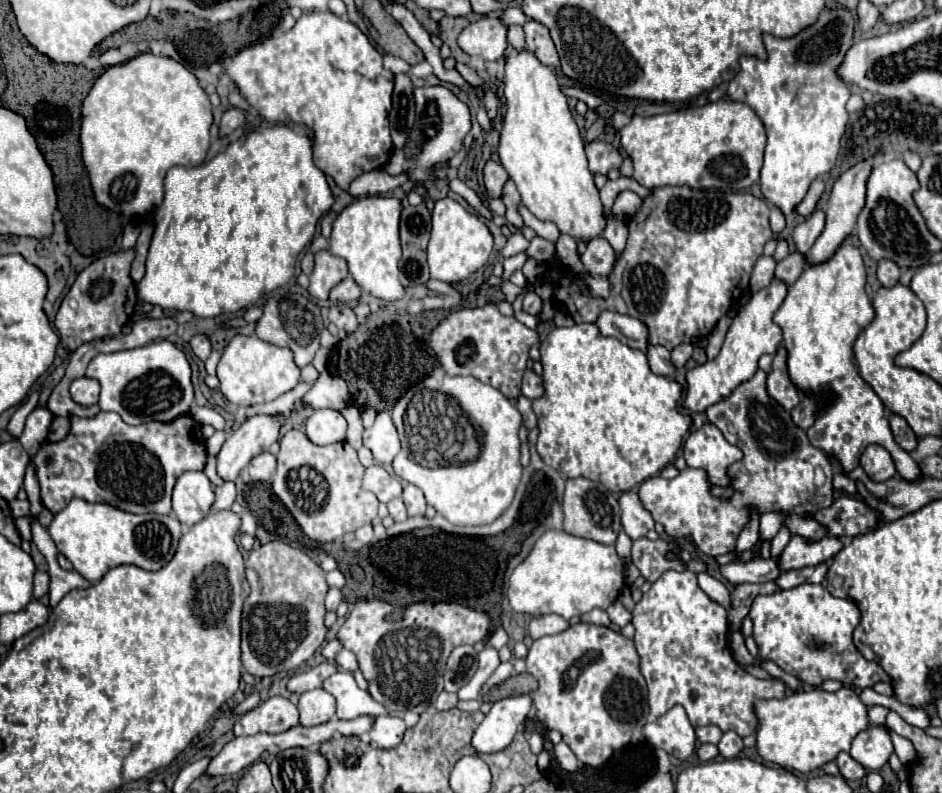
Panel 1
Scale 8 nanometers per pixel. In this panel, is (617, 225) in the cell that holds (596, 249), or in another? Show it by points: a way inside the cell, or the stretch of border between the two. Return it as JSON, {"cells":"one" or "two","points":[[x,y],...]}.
{"cells":"two","points":[[602,235],[609,241],[609,244],[611,244],[611,246],[613,247],[613,250],[616,252],[616,255],[618,255]]}

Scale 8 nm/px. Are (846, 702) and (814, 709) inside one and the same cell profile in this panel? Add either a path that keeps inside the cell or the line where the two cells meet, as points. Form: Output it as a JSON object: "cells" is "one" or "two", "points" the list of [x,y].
{"cells":"one","points":[[830,705]]}

